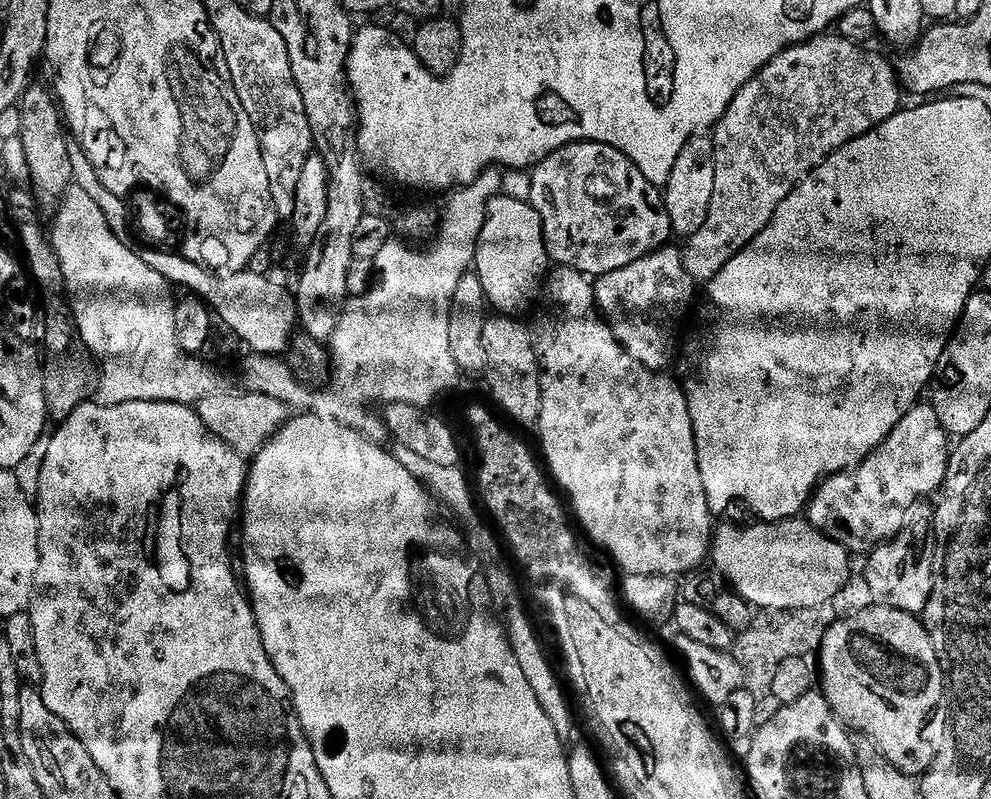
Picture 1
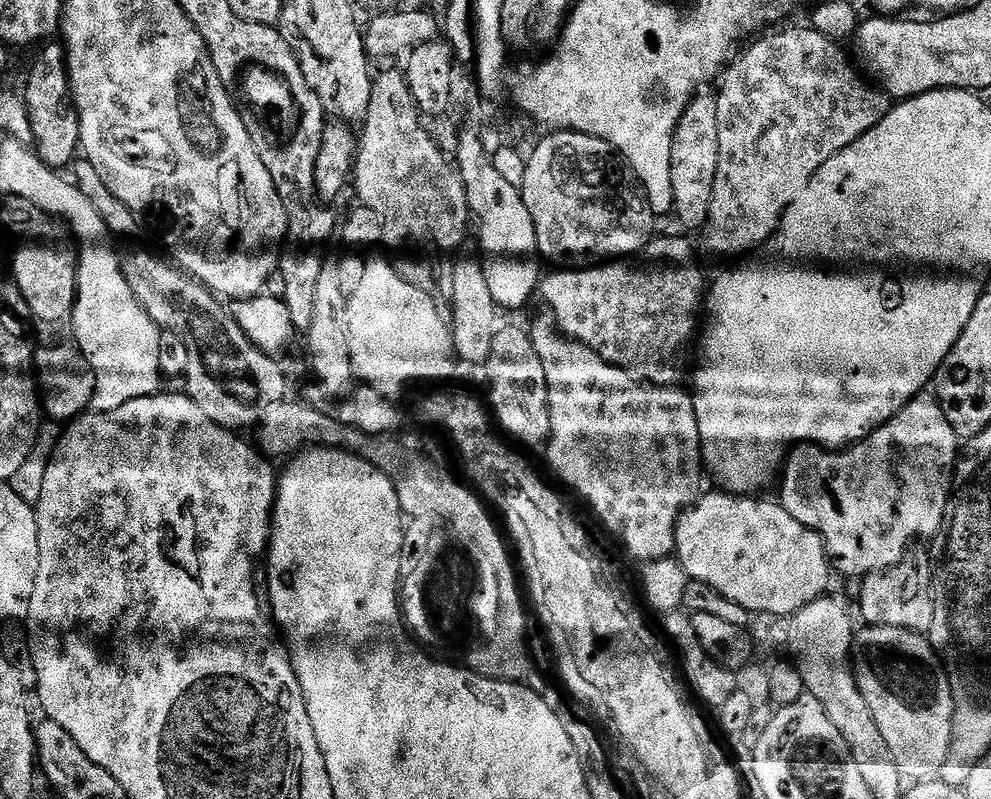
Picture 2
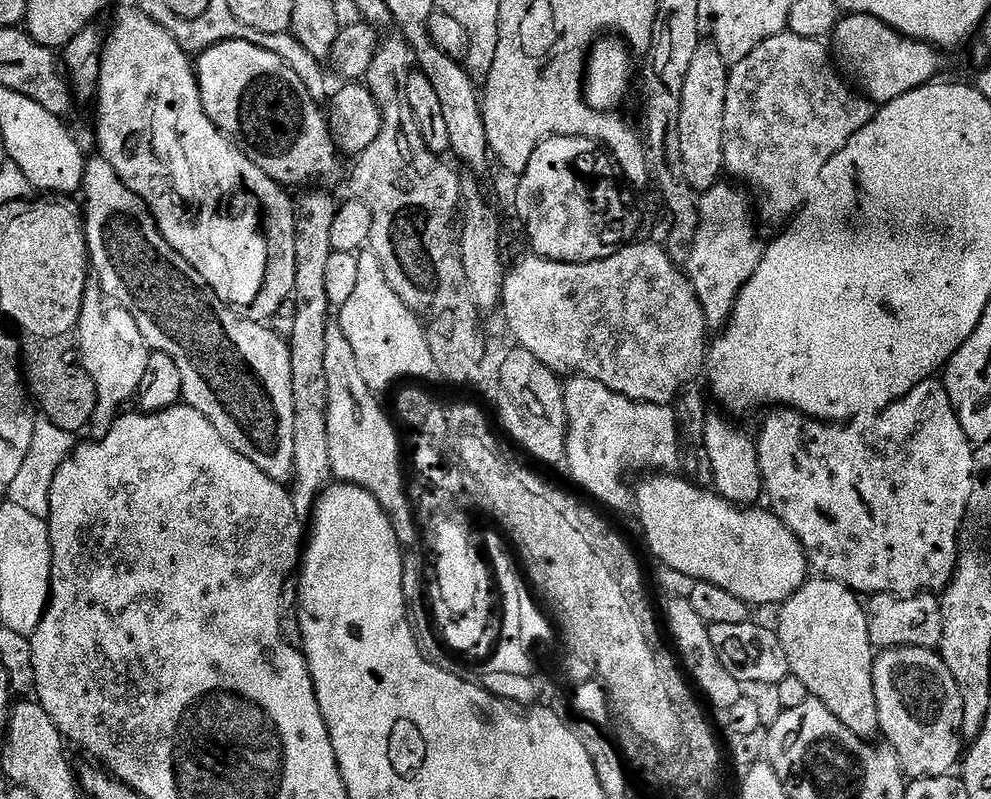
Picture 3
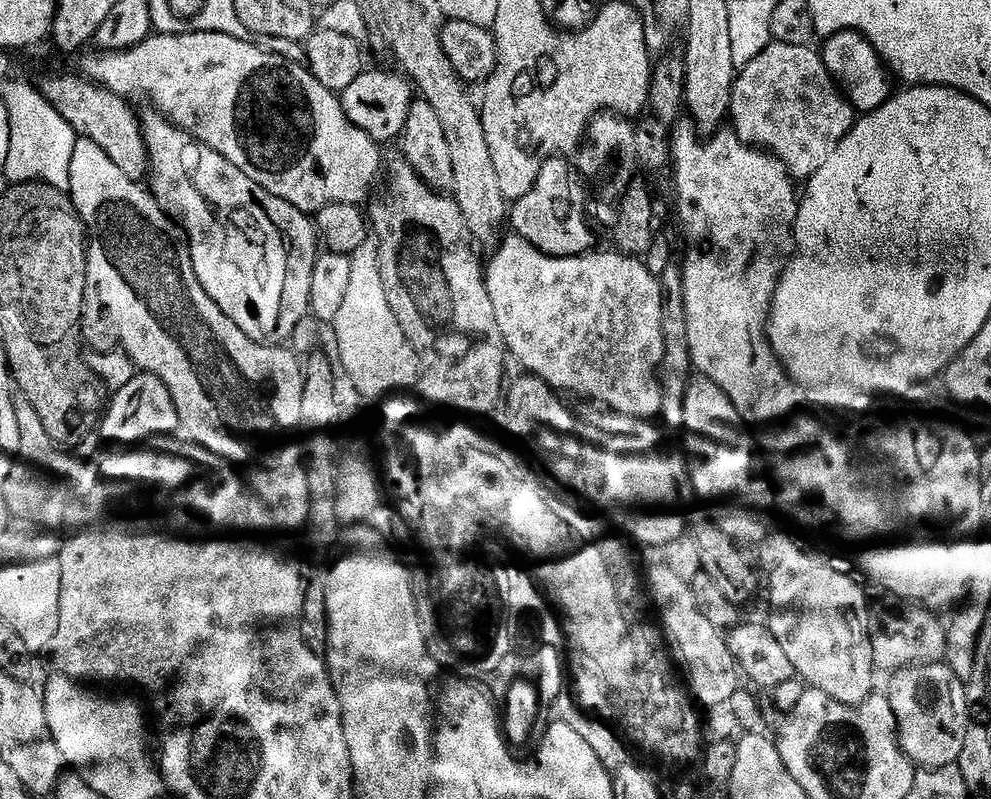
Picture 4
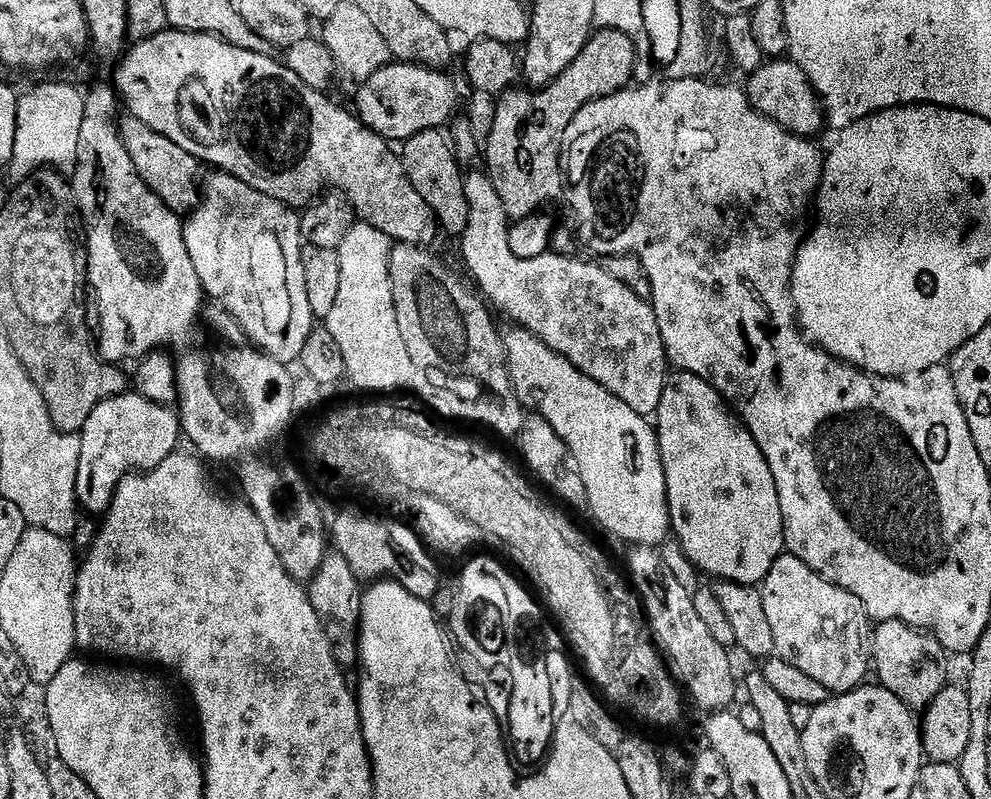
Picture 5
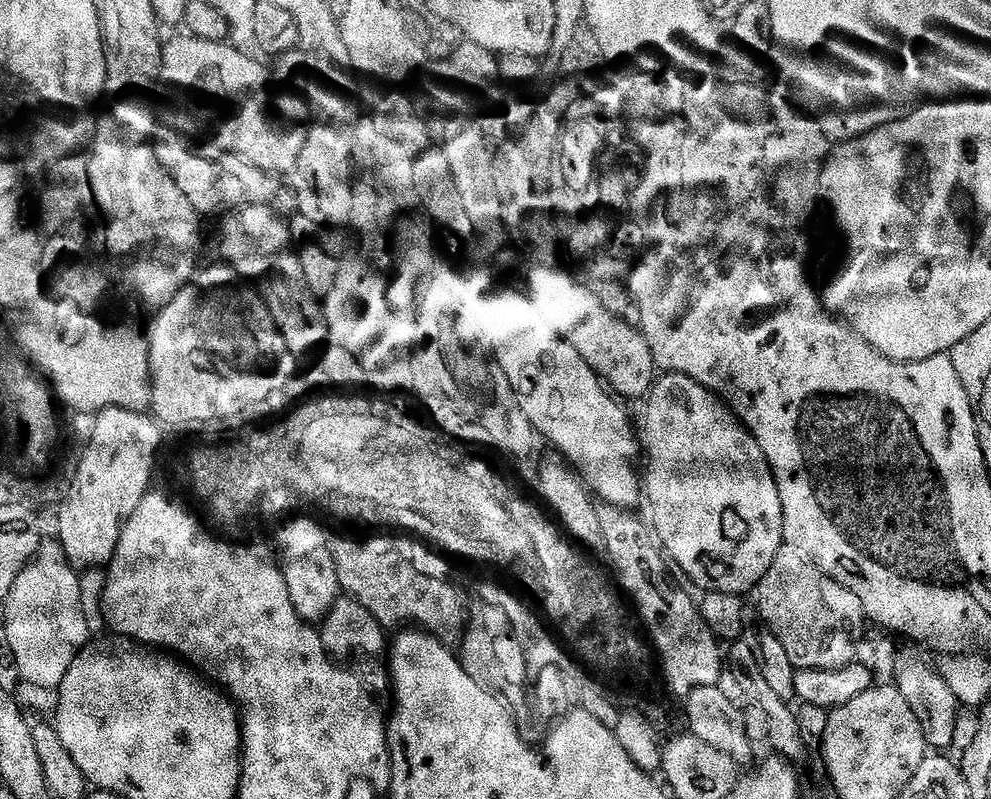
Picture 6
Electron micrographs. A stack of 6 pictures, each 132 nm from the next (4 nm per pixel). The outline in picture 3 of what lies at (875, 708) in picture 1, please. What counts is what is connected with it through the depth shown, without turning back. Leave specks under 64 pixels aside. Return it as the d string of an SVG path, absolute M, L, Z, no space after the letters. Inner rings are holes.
M885 648L873 659L872 681L874 698L878 702L878 722L880 732L885 736L887 747L900 760L900 768L905 777L925 780L935 776L947 776L952 768L961 763L962 718L964 717L964 695L960 693L954 674L941 658L930 648Z

